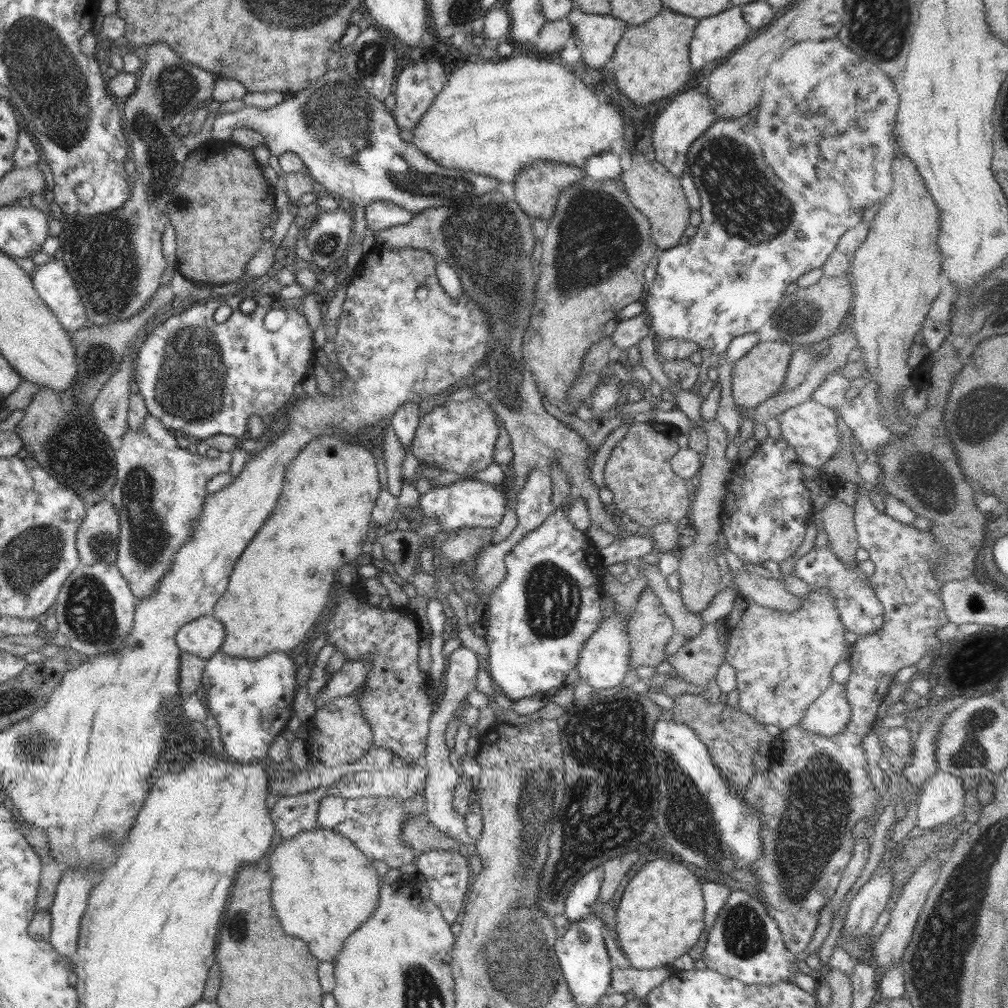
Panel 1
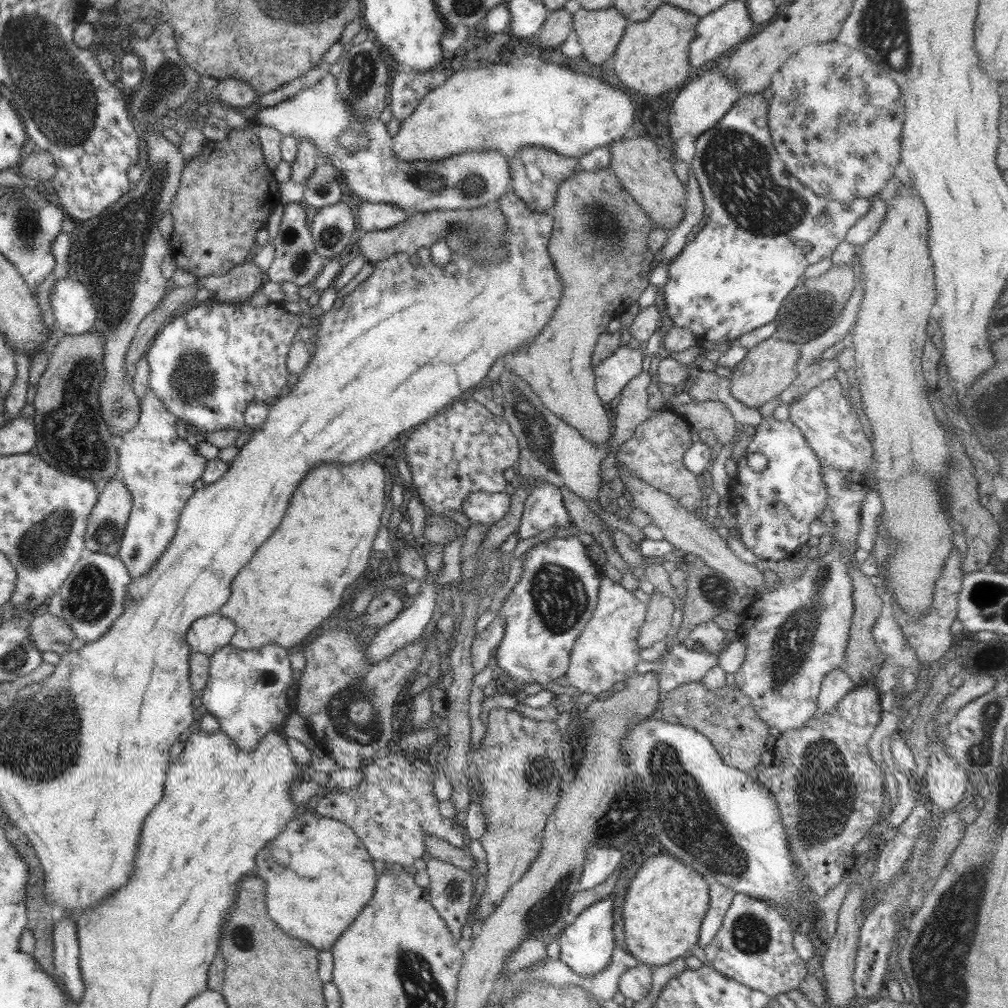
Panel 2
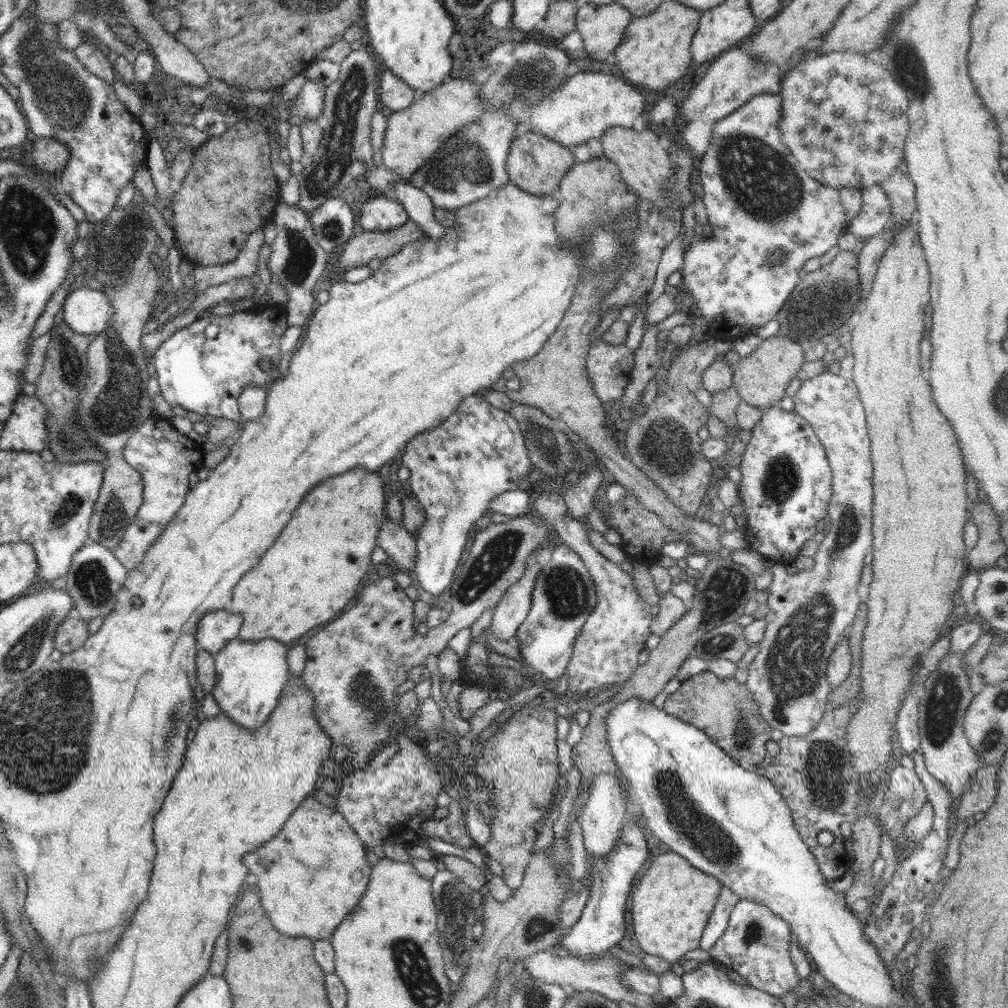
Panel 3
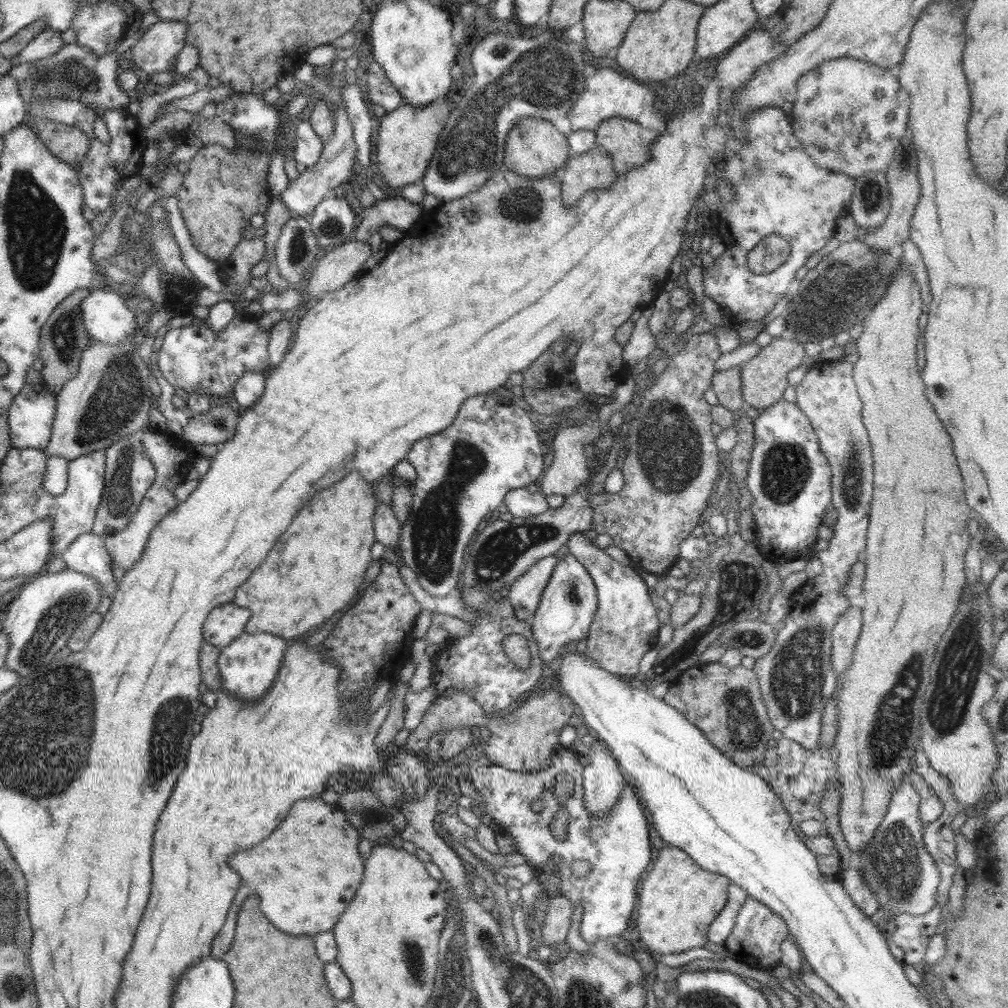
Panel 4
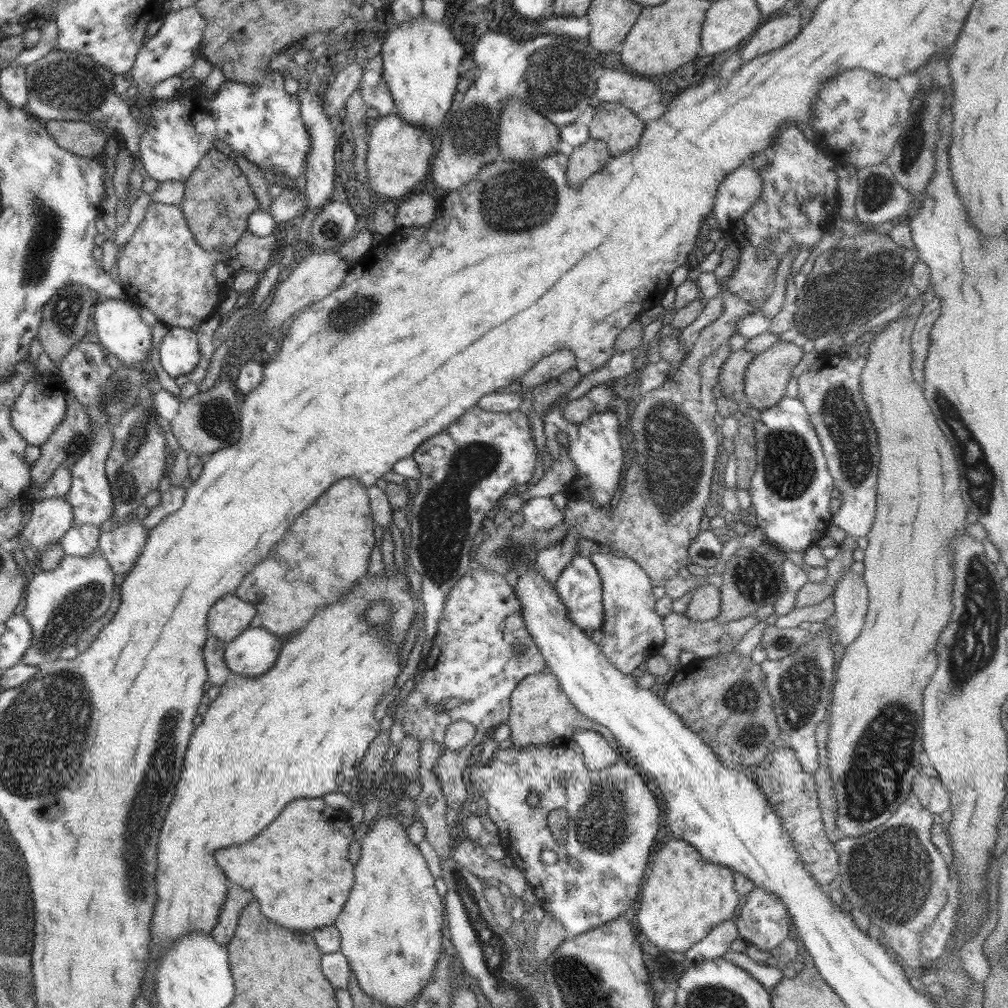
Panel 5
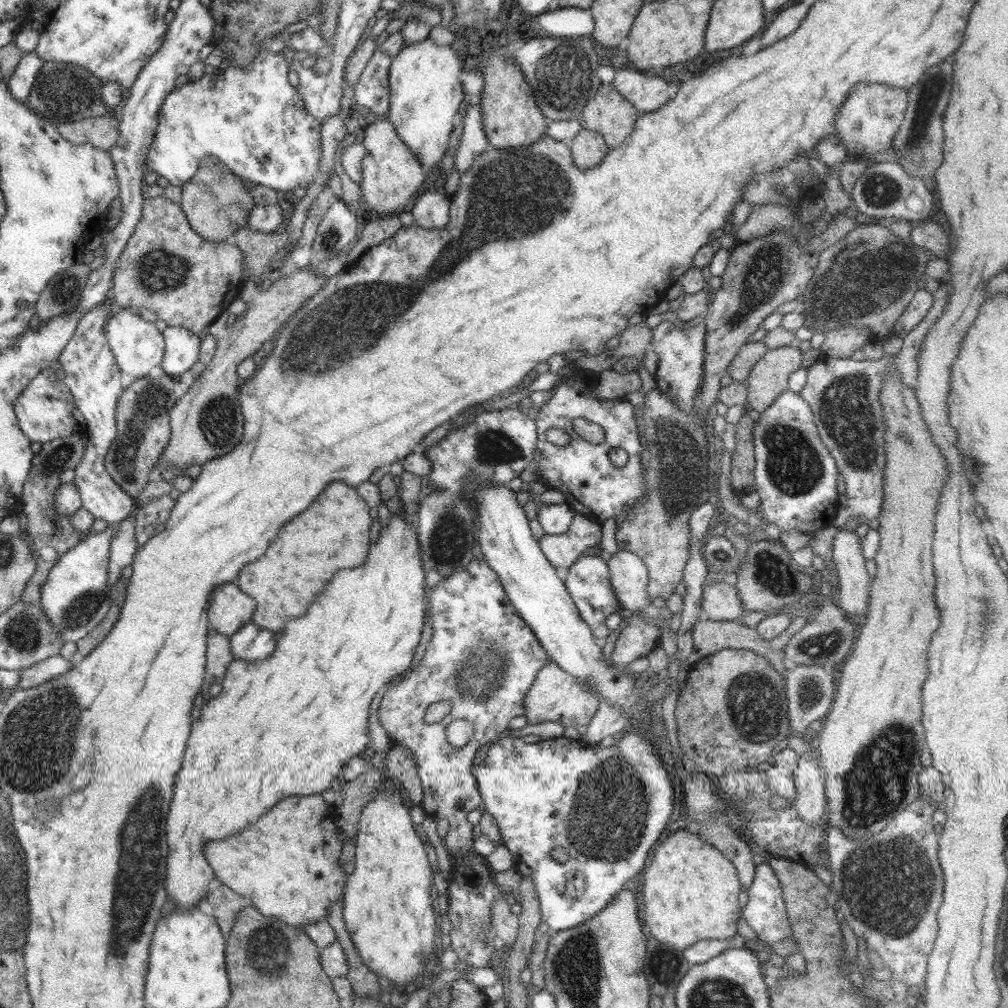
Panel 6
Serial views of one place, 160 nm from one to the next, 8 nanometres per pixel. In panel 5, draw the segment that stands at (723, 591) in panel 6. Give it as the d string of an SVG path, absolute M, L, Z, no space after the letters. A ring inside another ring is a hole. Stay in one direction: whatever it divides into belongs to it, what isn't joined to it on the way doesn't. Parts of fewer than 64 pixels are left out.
M714 585L697 587L683 615L690 620L707 621L721 612L719 588Z

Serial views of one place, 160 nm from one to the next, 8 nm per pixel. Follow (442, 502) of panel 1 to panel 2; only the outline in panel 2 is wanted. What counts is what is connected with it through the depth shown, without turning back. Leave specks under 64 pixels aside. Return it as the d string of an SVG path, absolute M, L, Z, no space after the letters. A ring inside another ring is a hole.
M474 492L468 495L462 508L471 524L485 524L490 527L505 516L510 503L510 495L504 492Z

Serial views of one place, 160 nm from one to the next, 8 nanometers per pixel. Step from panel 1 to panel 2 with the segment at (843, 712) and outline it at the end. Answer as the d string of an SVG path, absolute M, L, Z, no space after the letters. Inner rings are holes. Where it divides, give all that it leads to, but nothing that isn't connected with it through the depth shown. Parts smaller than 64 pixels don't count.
M844 667L835 668L829 672L822 681L821 691L818 695L817 715L830 714L835 710L840 700L850 692L855 684L848 676Z

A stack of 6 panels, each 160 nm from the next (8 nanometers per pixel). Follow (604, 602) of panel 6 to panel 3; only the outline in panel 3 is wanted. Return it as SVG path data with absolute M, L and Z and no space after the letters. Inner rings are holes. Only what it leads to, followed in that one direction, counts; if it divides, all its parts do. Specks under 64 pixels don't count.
M562 544L552 550L550 561L542 564L534 583L529 613L515 632L523 662L538 670L542 681L559 680L565 673L575 640L597 605L594 581L578 554Z

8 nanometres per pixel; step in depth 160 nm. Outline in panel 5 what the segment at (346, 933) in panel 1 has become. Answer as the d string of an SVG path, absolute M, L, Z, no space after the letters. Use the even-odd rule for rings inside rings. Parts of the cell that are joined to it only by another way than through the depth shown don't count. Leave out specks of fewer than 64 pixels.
M323 797L297 798L296 800L289 802L282 809L278 818L274 820L274 822L271 822L270 826L262 831L262 834L258 834L258 838L254 838L252 842L242 844L242 846L232 846L232 848L226 848L226 850L224 850L224 848L217 850L214 853L214 858L217 865L224 871L224 874L227 876L230 883L236 883L238 886L242 886L244 890L250 891L250 894L254 896L255 901L259 903L262 915L265 918L268 918L271 922L286 929L301 929L312 932L315 929L320 929L324 926L334 925L336 918L342 913L344 904L348 901L348 896L350 895L350 891L352 891L352 887L354 887L354 865L350 863L350 860L348 859L348 845L353 840L354 828L349 825L347 817L348 814L346 812L330 807L325 803Z

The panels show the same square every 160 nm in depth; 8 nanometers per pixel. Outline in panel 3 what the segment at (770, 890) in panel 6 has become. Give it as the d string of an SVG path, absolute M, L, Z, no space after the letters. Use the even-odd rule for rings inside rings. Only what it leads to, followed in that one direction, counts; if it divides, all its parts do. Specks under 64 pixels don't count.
M740 899L732 909L726 932L716 940L708 954L737 972L751 987L781 997L797 988L801 980L788 952L793 938L790 926L773 911L762 904Z

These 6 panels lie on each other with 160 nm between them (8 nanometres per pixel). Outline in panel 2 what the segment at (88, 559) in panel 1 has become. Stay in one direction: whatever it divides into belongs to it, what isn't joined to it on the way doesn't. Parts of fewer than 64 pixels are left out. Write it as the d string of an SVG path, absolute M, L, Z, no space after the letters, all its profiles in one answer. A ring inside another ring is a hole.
M118 474L100 491L85 532L87 551L117 557L133 507L129 490Z

